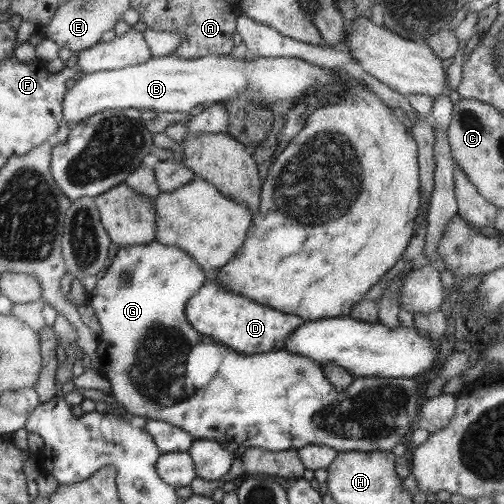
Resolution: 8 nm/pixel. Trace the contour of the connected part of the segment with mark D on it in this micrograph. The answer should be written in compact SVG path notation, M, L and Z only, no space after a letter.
M218 269L210 271L206 274L205 284L186 302L185 308L186 318L192 328L205 337L230 346L234 353L254 355L284 349L286 338L298 326L304 324L305 320L298 315L284 314L282 311L258 304L246 296L223 290L218 282L215 282Z

